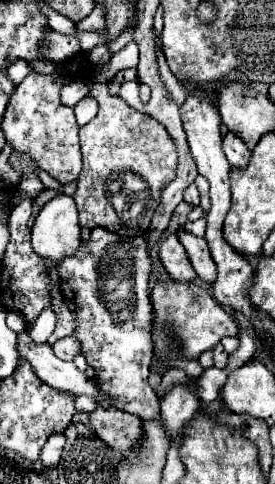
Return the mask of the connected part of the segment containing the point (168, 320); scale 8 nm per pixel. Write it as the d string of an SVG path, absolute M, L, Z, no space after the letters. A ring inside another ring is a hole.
M156 282L152 288L156 356L166 360L198 358L226 336L238 336L238 326L228 312L198 282ZM178 348L178 350L174 350Z

